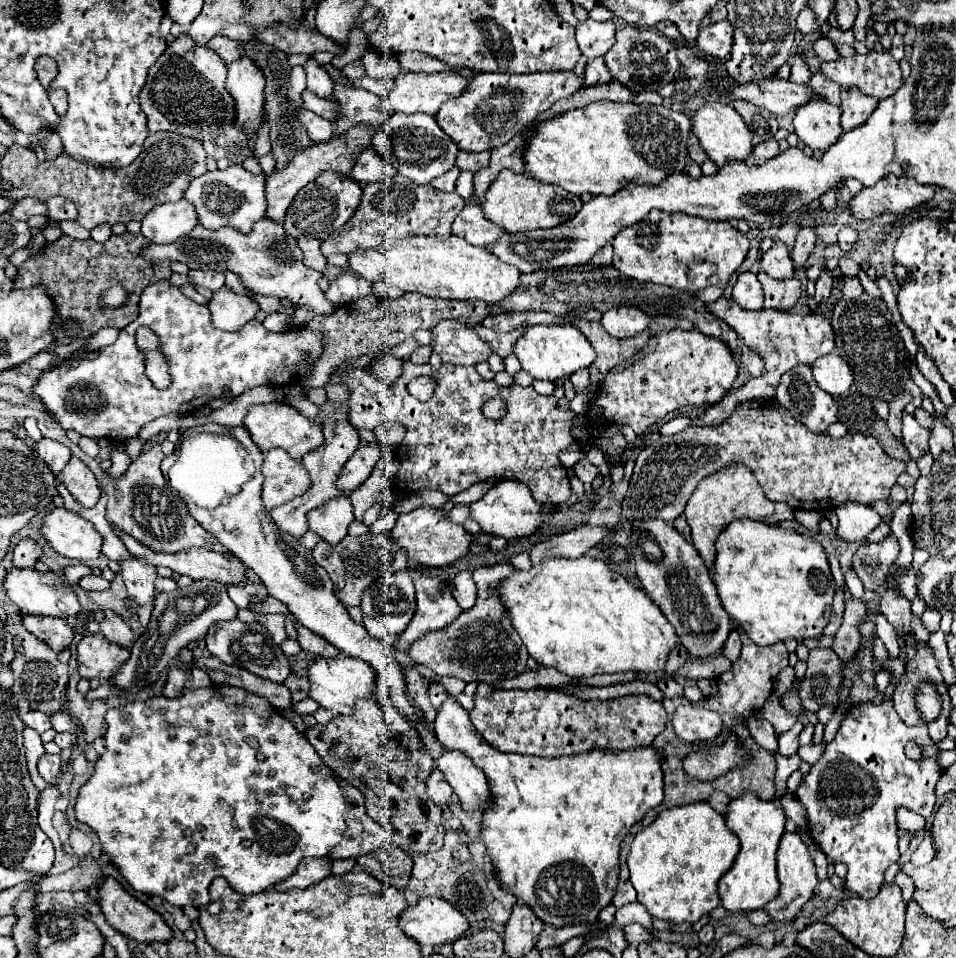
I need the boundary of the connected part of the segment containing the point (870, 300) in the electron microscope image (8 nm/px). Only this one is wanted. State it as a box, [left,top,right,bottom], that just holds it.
[830,293,910,401]

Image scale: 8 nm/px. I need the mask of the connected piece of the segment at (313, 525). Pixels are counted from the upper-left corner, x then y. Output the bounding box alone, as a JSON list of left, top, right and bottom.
[308,495,354,543]

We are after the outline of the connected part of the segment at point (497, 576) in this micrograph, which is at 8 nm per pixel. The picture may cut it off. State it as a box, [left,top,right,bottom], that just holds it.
[410,565,528,683]

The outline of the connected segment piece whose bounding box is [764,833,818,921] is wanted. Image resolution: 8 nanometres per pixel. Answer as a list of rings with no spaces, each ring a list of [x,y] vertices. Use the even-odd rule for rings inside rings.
[[[784,833],[778,845],[778,877],[780,877],[780,893],[772,899],[764,909],[776,921],[790,921],[802,909],[806,901],[814,897],[814,887],[818,885],[818,877],[814,871],[814,861],[808,853],[808,847],[798,837],[798,833]]]

